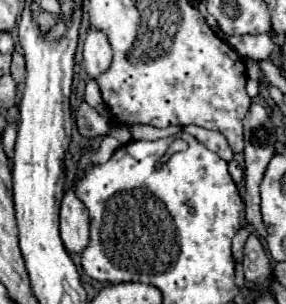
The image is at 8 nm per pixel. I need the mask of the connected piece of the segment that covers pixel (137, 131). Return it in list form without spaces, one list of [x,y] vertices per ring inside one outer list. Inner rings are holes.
[[[133,123],[129,127],[131,127],[131,133],[133,133],[133,139],[149,139],[149,141],[155,141],[155,139],[161,139],[161,137],[171,137],[171,135],[177,135],[181,131],[179,127],[159,129],[159,127],[141,125],[141,123]]]

